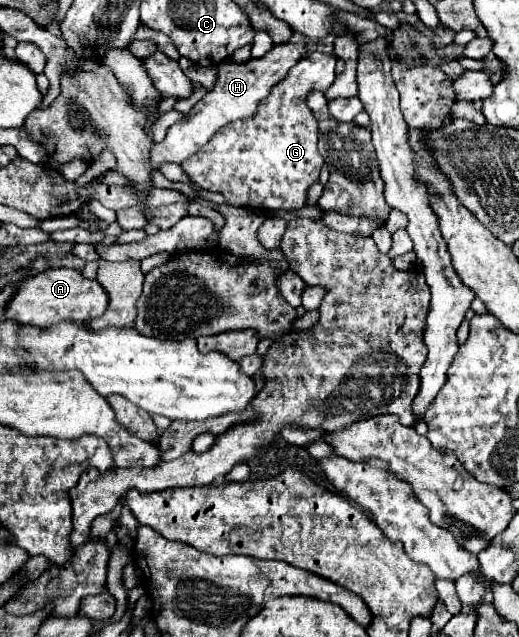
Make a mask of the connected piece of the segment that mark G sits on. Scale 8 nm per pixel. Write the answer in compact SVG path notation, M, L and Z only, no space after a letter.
M306 53L282 79L270 95L258 105L258 113L250 119L238 119L222 127L212 141L202 147L196 155L182 163L182 169L196 181L202 189L218 191L230 205L236 207L254 207L262 211L272 209L302 209L308 199L310 185L318 183L320 167L324 165L322 155L318 153L318 121L314 119L312 111L306 107L306 97L310 91L326 91L330 83L334 83L334 65L336 57L328 53Z

